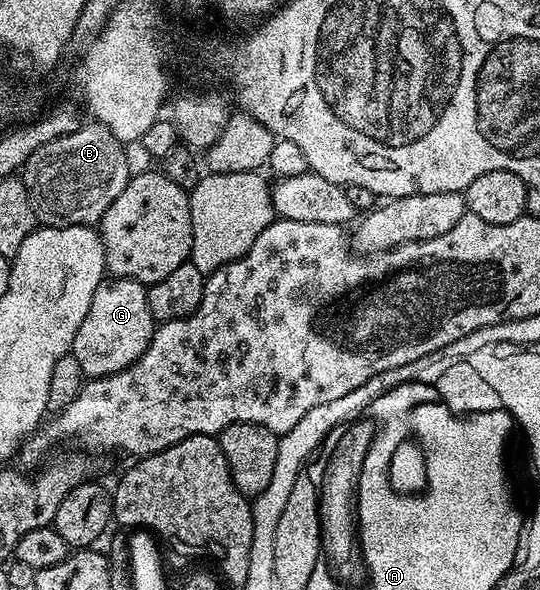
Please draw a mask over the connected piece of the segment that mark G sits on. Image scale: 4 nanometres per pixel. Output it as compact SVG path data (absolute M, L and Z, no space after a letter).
M107 278L96 289L92 305L88 305L88 317L80 321L80 329L74 334L72 354L79 362L83 376L99 379L115 375L146 352L154 335L156 321L150 312L147 288L131 279Z

